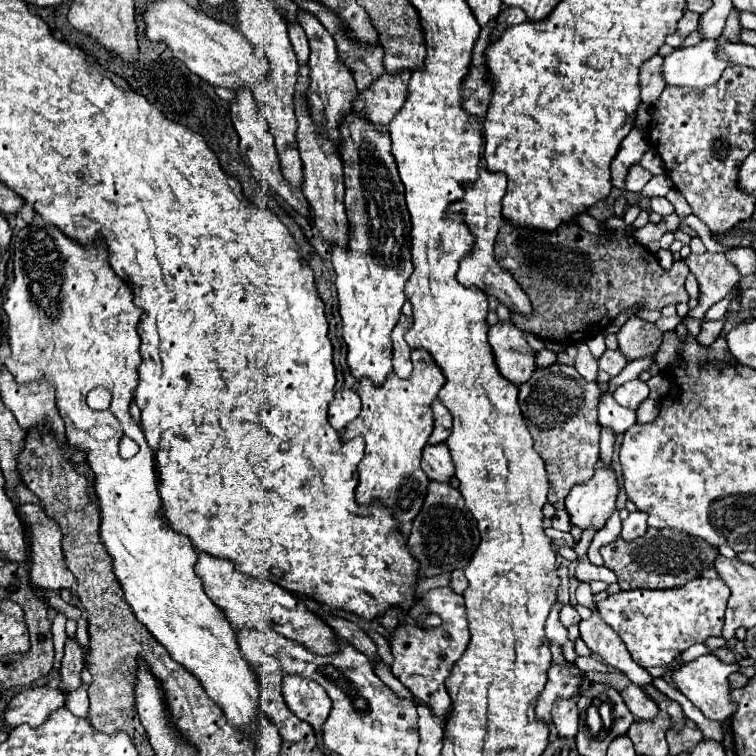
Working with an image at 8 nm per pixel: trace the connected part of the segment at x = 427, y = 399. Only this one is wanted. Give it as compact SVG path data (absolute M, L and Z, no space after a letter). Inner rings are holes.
M422 348L412 350L412 364L414 364L414 370L408 380L398 378L394 372L388 374L384 384L374 384L370 382L370 378L358 380L358 396L362 400L362 412L358 414L356 420L352 420L346 426L344 436L342 436L344 440L350 440L350 436L364 436L364 442L366 442L364 458L358 464L358 474L360 474L360 484L356 488L358 504L370 504L372 500L382 500L390 510L394 510L394 518L400 524L410 522L420 512L426 498L426 488L430 480L422 472L420 460L422 460L422 450L428 444L428 436L432 434L432 428L434 428L434 414L430 406L438 390L446 382L440 366L434 362L434 358L426 350Z

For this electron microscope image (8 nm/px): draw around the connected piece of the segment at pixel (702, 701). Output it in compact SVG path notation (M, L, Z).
M704 654L704 656L700 656L700 658L696 658L694 662L688 662L688 664L684 664L682 668L678 668L676 672L672 672L672 680L674 680L674 684L678 686L678 690L680 690L690 702L694 702L694 706L696 706L706 718L722 722L722 720L728 720L728 718L736 712L736 708L738 708L738 704L736 704L736 702L732 700L732 696L730 696L730 684L728 684L728 676L730 676L732 672L738 672L738 670L740 670L738 664L724 664L724 662L720 662L714 654Z

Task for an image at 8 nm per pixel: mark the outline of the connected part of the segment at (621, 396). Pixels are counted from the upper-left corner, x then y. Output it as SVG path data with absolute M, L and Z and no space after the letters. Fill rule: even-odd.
M630 380L624 386L618 386L614 392L614 400L632 410L636 410L646 398L648 398L648 386L640 380Z

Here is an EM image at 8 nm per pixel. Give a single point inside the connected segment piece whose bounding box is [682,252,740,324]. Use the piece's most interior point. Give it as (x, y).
(715, 273)

